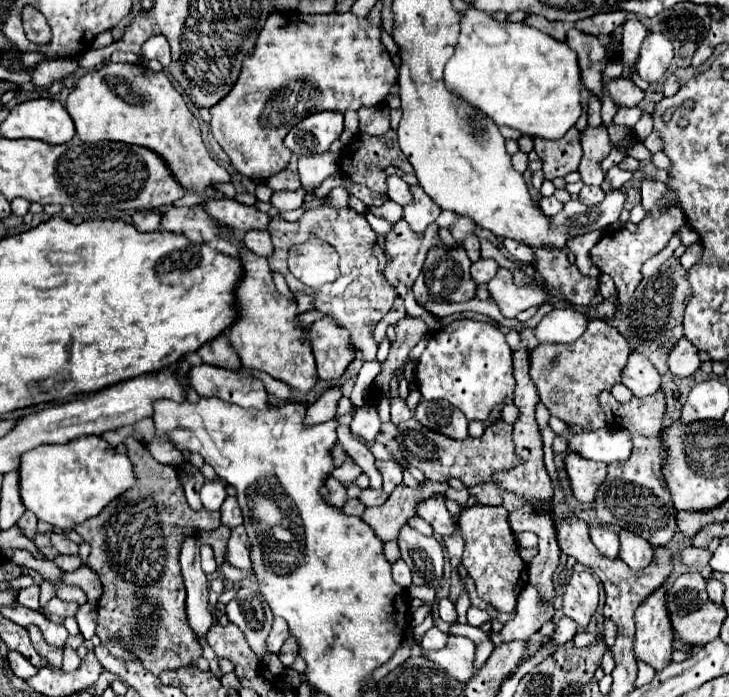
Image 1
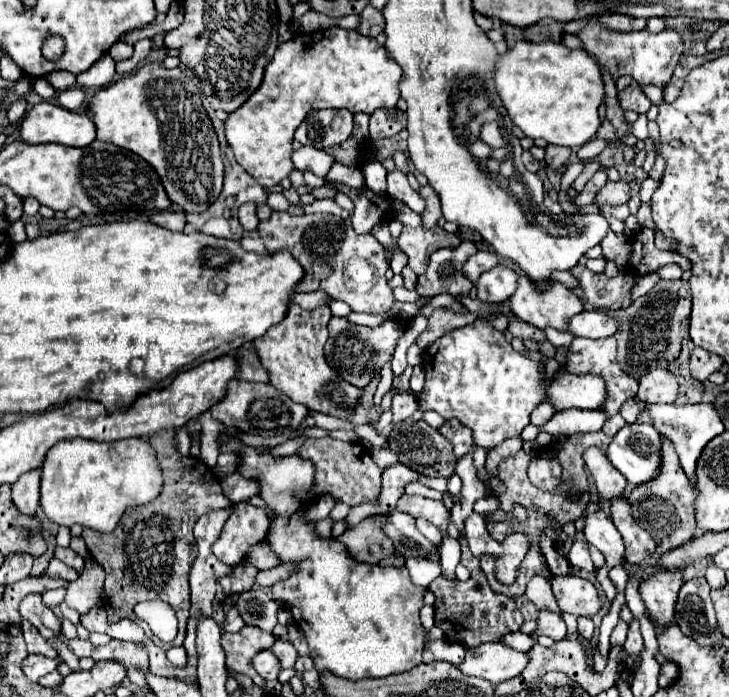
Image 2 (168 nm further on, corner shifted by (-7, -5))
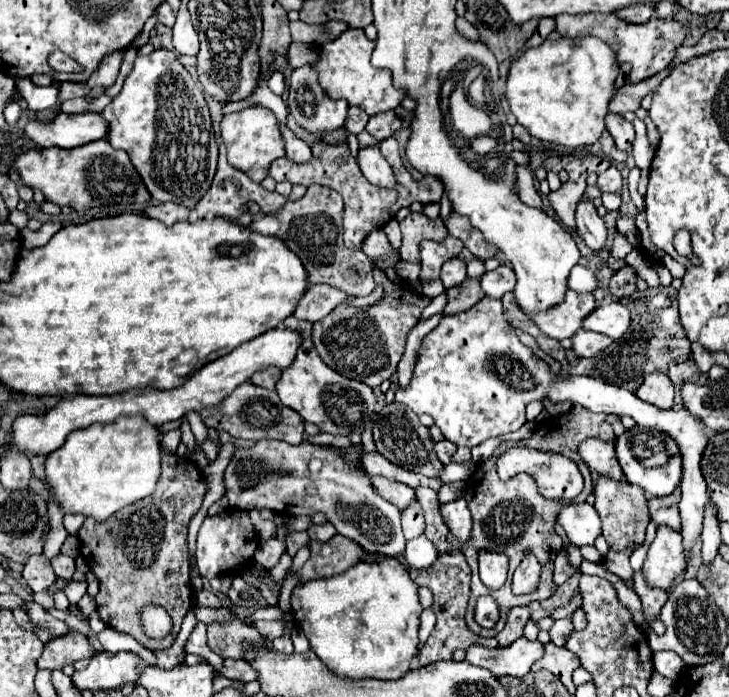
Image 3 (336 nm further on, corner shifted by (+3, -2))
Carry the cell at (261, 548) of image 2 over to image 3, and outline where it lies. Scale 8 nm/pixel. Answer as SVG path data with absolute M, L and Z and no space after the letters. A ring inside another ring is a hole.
M271 537L269 541L265 541L265 543L259 545L255 559L257 559L257 563L261 563L263 567L273 569L273 567L279 563L281 555L285 553L285 549L287 549L287 547L285 547L285 541L281 541L281 539L277 539L277 537Z

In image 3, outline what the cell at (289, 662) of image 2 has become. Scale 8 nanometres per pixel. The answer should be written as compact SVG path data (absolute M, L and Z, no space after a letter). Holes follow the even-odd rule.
M239 619L207 625L207 645L213 653L221 655L223 659L243 657L245 655L245 645L243 645L245 641L267 647L265 641L261 639L261 635L257 633L257 629L241 623Z

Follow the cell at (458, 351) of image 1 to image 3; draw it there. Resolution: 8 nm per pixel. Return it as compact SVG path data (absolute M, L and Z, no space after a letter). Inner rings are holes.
M483 297L477 305L463 313L445 315L439 325L429 335L425 335L417 351L411 385L395 393L395 401L409 405L417 415L431 415L435 419L435 425L443 431L445 439L469 449L483 443L485 439L517 431L525 423L527 403L543 401L545 397L551 403L567 401L595 413L629 415L641 427L659 429L677 439L677 445L681 447L681 455L685 459L679 513L687 571L691 549L701 537L703 511L709 495L707 483L701 473L701 455L707 445L707 431L697 415L691 415L685 407L661 411L659 407L641 401L637 395L623 387L613 387L611 383L603 383L601 379L585 375L559 379L549 371L547 363L537 359L535 353L519 341L515 329L503 317L501 301L489 297Z

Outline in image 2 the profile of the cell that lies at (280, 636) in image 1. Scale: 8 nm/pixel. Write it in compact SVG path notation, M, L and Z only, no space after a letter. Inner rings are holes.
M263 650L253 658L255 670L265 678L265 680L277 680L281 672L281 662L271 650Z

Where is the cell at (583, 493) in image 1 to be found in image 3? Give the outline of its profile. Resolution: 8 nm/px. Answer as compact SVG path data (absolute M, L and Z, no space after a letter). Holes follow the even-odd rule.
M591 437L581 443L579 451L581 451L581 457L585 459L585 463L599 475L609 475L613 479L623 477L621 465L615 455L615 441L603 441L603 439Z

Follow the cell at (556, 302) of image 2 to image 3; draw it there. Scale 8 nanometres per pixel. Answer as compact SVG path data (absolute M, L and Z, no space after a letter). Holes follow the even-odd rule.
M567 291L567 299L561 307L553 307L553 311L545 311L545 315L537 315L535 325L549 335L551 339L563 341L573 337L583 329L583 321L597 309L597 299L593 293L575 293Z

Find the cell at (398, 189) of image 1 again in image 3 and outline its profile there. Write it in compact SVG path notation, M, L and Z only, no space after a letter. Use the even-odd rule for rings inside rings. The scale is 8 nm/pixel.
M379 145L359 149L357 163L369 183L379 185L379 187L393 187L395 175L391 171L391 165L387 163L387 159L381 155Z

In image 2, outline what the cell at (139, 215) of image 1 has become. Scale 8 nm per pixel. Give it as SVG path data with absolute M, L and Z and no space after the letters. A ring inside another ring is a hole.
M155 212L149 216L149 220L157 226L163 226L171 232L181 232L185 226L185 216L183 212Z

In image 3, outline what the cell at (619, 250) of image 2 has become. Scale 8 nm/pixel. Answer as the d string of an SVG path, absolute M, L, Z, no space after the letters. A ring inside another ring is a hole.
M617 233L617 235L615 235L615 239L613 239L611 257L613 257L613 259L625 259L629 251L631 251L631 243L629 243L621 233Z

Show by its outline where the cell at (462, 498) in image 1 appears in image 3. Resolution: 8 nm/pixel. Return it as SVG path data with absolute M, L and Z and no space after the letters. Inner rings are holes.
M559 619L555 621L555 625L551 627L551 641L555 645L565 645L567 643L567 637L573 633L573 623L571 619Z

